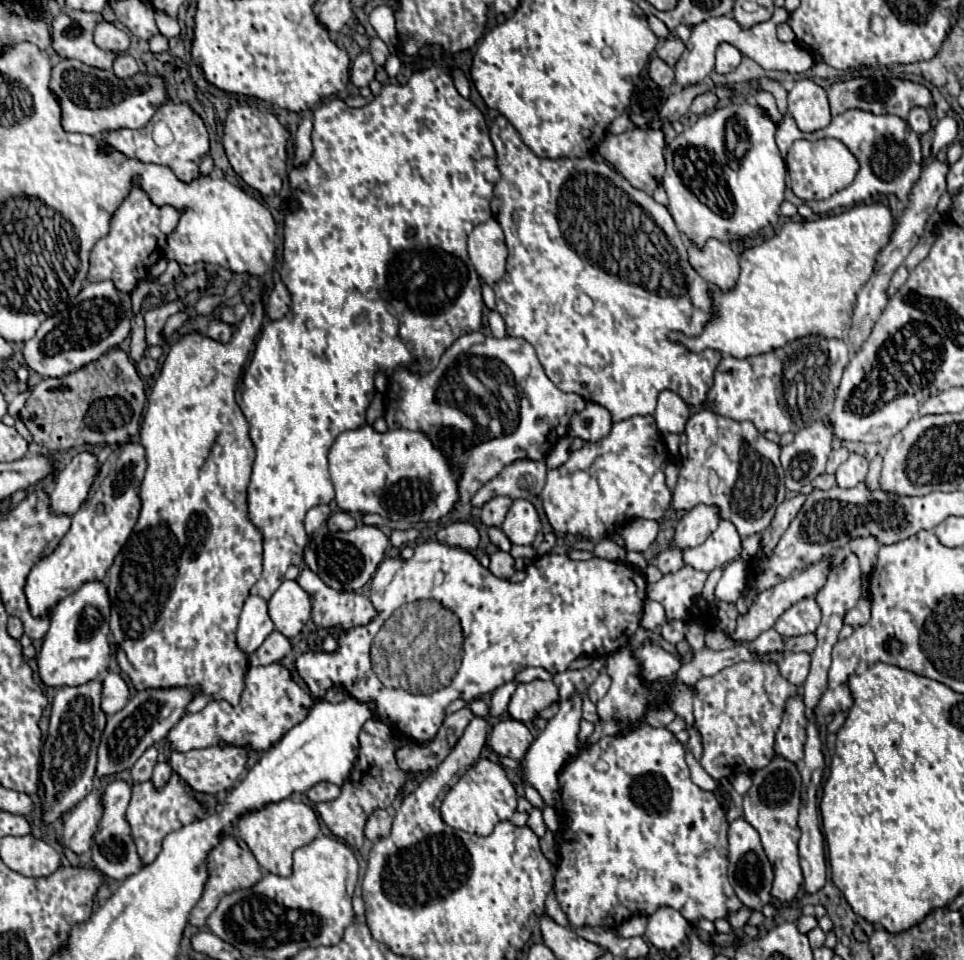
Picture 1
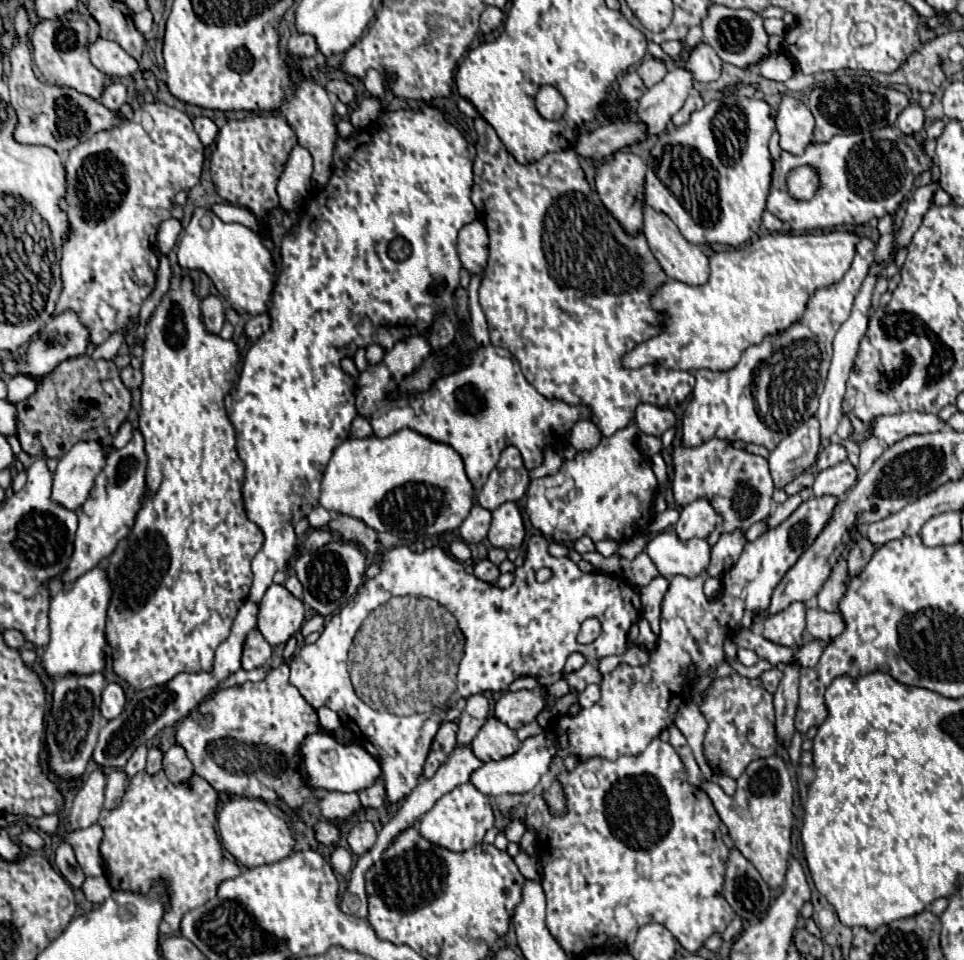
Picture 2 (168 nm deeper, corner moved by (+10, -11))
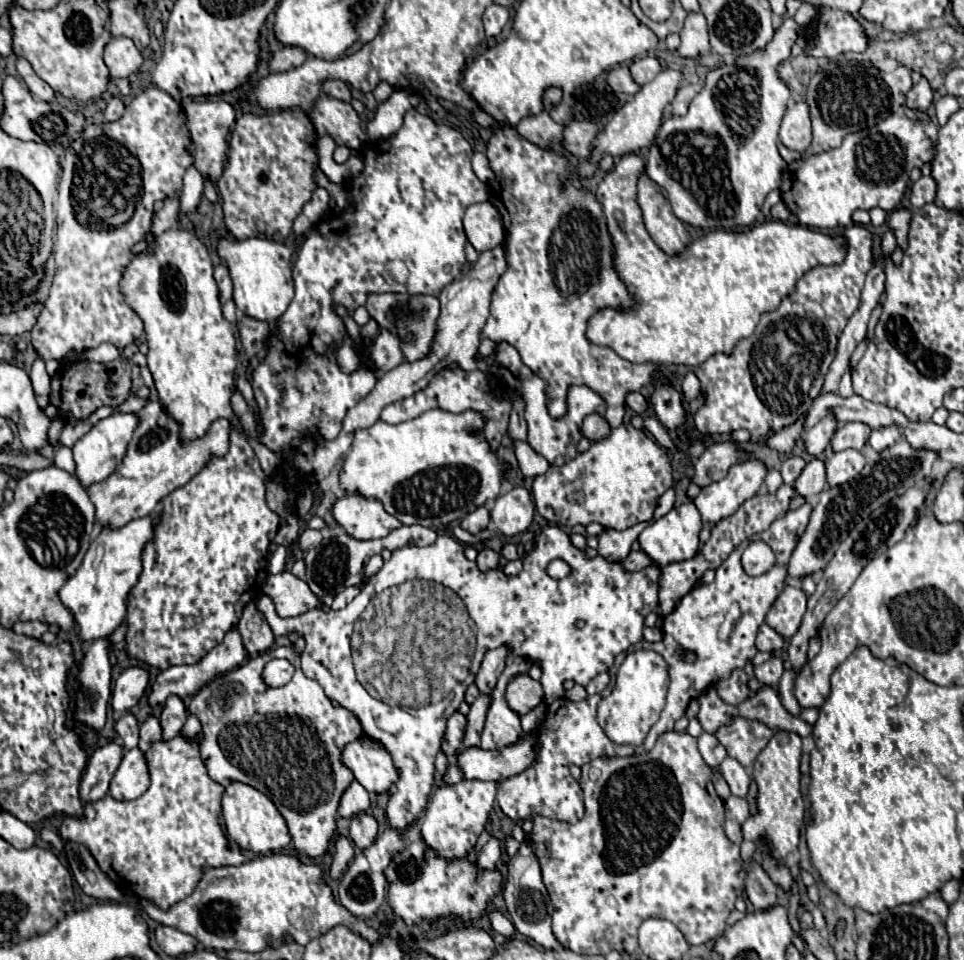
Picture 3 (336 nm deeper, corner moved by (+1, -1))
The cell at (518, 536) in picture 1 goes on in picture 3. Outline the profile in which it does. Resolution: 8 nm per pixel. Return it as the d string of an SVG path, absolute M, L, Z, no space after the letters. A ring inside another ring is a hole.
M517 486L495 500L495 506L491 508L491 522L503 536L518 536L531 526L534 514L531 494Z

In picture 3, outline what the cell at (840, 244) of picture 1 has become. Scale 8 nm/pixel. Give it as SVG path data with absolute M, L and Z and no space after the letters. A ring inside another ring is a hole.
M627 154L601 180L595 192L595 198L599 200L607 218L607 230L613 242L613 268L623 280L633 306L629 310L603 308L595 312L587 322L585 336L593 344L609 346L623 360L635 364L655 362L659 366L699 366L705 362L705 358L717 352L727 354L741 338L753 334L757 318L761 318L765 310L775 310L781 298L793 290L797 278L801 278L805 270L811 270L817 264L841 262L841 258L845 258L845 242L841 242L841 238L831 238L799 224L787 226L779 220L755 224L743 232L707 232L705 236L691 240L681 254L669 256L651 240L641 222L641 210L637 206L637 178L641 170L645 170L643 160L637 154Z

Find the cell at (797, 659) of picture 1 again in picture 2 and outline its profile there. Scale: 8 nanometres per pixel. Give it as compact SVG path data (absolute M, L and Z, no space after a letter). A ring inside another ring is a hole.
M772 668L772 670L768 670L768 672L764 672L762 676L760 676L760 680L762 680L762 684L764 684L764 688L768 690L768 692L776 692L776 688L778 688L778 684L780 684L780 680L782 680L782 672L778 670L778 668Z

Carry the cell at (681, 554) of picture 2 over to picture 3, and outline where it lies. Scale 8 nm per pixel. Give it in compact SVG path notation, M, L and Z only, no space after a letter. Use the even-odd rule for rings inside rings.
M687 502L687 504L681 504L681 506L675 506L671 508L665 516L661 516L659 520L655 520L651 526L647 526L637 542L641 546L641 550L657 564L657 566L667 566L667 564L673 564L673 562L681 562L681 560L689 560L693 558L693 554L697 554L699 550L699 530L701 530L703 522L701 522L701 516L699 516L699 510L695 508L693 502Z

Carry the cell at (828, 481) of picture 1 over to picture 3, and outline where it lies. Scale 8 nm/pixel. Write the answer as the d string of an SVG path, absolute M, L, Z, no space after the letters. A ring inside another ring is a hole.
M797 456L787 458L783 462L783 466L781 466L781 478L783 478L783 482L789 484L789 486L793 486L803 468L805 468L805 460L803 458L797 458Z

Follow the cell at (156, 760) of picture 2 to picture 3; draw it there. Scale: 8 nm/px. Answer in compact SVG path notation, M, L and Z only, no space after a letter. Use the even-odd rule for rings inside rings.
M171 694L171 696L165 700L163 708L161 708L159 720L161 720L161 728L163 728L163 740L169 740L169 738L177 736L177 734L181 732L185 720L187 720L185 702L183 702L179 696Z

